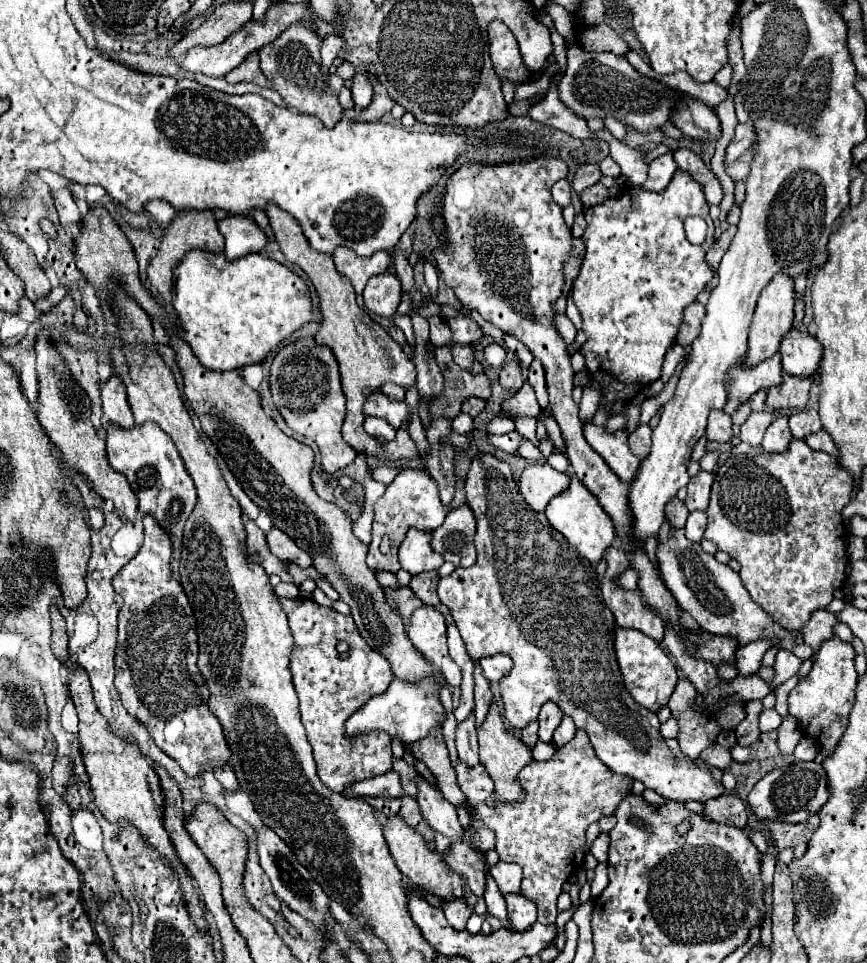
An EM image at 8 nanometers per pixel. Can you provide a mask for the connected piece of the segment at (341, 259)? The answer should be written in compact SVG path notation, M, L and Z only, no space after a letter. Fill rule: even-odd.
M338 247L332 257L334 257L338 273L342 273L344 277L350 279L350 283L358 295L364 291L368 279L372 275L388 271L388 265L392 261L392 257L384 255L384 251L378 251L376 255L372 255L368 259L360 259L358 255L352 255L352 251L348 251L346 247Z

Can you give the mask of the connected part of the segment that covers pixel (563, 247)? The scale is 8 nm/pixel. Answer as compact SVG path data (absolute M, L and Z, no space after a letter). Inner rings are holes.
M534 157L528 161L512 161L498 165L482 165L478 161L470 161L464 167L456 169L446 183L446 193L442 201L448 245L440 247L440 251L436 249L434 259L436 267L446 279L446 285L454 289L456 297L462 301L466 309L476 309L486 321L494 323L504 333L520 339L530 349L530 353L542 363L546 373L550 411L562 429L566 457L570 459L570 465L578 479L598 497L604 511L612 517L616 525L616 535L624 539L624 531L628 531L628 485L620 481L620 477L612 469L608 469L606 461L600 455L596 455L592 447L588 447L582 435L582 423L578 415L580 409L572 399L574 369L570 365L570 353L558 329L554 327L554 303L558 301L564 289L564 263L572 249L572 233L564 223L562 207L552 201L550 187L556 181L564 179L566 173L568 167L558 157Z

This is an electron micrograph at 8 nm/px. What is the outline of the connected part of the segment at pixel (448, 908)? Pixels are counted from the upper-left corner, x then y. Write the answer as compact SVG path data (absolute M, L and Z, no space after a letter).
M424 893L424 897L428 899L428 903L432 903L432 905L436 905L436 907L444 909L444 915L446 915L450 927L457 931L466 929L468 917L472 915L472 909L466 907L464 899L458 899L458 901L452 901L452 903L440 903L438 899L432 899L432 895L428 895L428 893Z

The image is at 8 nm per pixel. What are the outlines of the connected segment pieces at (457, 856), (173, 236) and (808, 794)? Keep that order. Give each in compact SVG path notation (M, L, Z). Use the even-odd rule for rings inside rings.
M456 841L456 843L450 843L446 855L442 855L442 861L452 869L456 871L460 877L466 879L470 891L474 895L482 895L484 893L484 871L486 871L486 865L482 861L482 857L470 849L468 843L464 841Z
M184 211L184 215L178 215L172 225L164 231L162 237L162 245L156 251L154 259L148 265L148 281L152 285L154 291L160 293L160 297L164 299L166 307L172 307L172 285L174 285L174 269L178 267L178 263L182 261L182 257L192 251L192 249L200 249L200 251L208 251L208 253L222 253L224 251L224 237L220 235L218 227L216 227L216 219L212 215L212 211Z
M810 761L810 763L792 763L778 769L772 769L766 773L754 789L748 793L748 805L752 813L760 821L780 821L780 823L804 823L810 819L810 815L818 813L820 807L828 799L826 779L822 765Z

